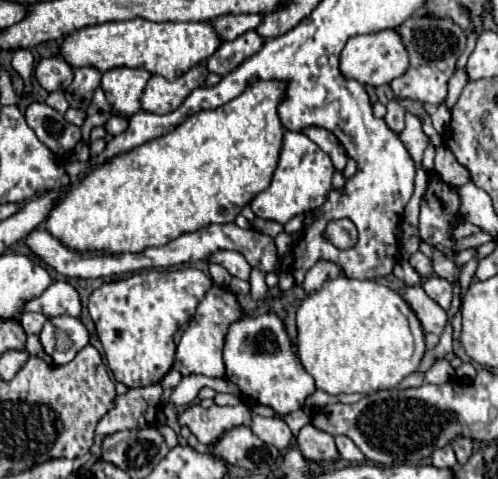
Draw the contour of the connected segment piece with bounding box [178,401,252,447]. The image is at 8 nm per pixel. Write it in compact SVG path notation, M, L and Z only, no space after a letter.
M242 401L234 407L212 405L210 409L192 405L190 409L178 415L178 421L180 425L186 425L200 443L214 447L226 431L240 425L250 425L252 409L248 403L242 403Z

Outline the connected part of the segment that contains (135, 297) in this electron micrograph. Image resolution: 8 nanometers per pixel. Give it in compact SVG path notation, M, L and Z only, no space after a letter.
M194 267L152 269L134 277L104 283L90 295L88 311L96 323L108 365L126 387L160 383L174 363L174 333L196 313L198 303L212 287L212 279Z

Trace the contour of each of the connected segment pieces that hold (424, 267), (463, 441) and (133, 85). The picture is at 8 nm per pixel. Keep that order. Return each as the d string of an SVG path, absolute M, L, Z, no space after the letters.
M416 251L410 259L408 259L408 263L416 269L416 273L424 279L424 277L428 277L428 275L432 275L432 261L422 253L422 251Z
M458 437L458 439L452 443L452 449L454 449L456 457L458 457L458 463L466 463L466 461L470 459L472 447L474 447L472 439L466 439L466 437Z
M110 69L102 75L102 91L114 111L132 117L140 111L140 97L148 79L150 73L144 69Z

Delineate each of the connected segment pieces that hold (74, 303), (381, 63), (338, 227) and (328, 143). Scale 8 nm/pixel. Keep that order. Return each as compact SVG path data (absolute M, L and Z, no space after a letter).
M64 281L52 283L40 297L26 303L24 311L38 311L46 317L58 317L58 315L80 315L80 297L76 289Z
M386 29L372 35L362 35L362 37L350 37L350 41L346 41L346 47L342 49L340 69L346 79L356 79L356 81L362 81L364 85L378 87L406 73L408 53L400 41L400 35L394 29Z
M330 221L330 225L326 227L326 239L338 249L348 249L354 247L354 241L358 241L358 233L352 221Z
M306 127L306 129L302 129L302 133L308 135L324 153L330 155L330 159L332 159L332 163L334 163L334 167L338 171L344 169L348 157L344 153L342 145L338 143L338 139L328 129L322 129L322 127Z

